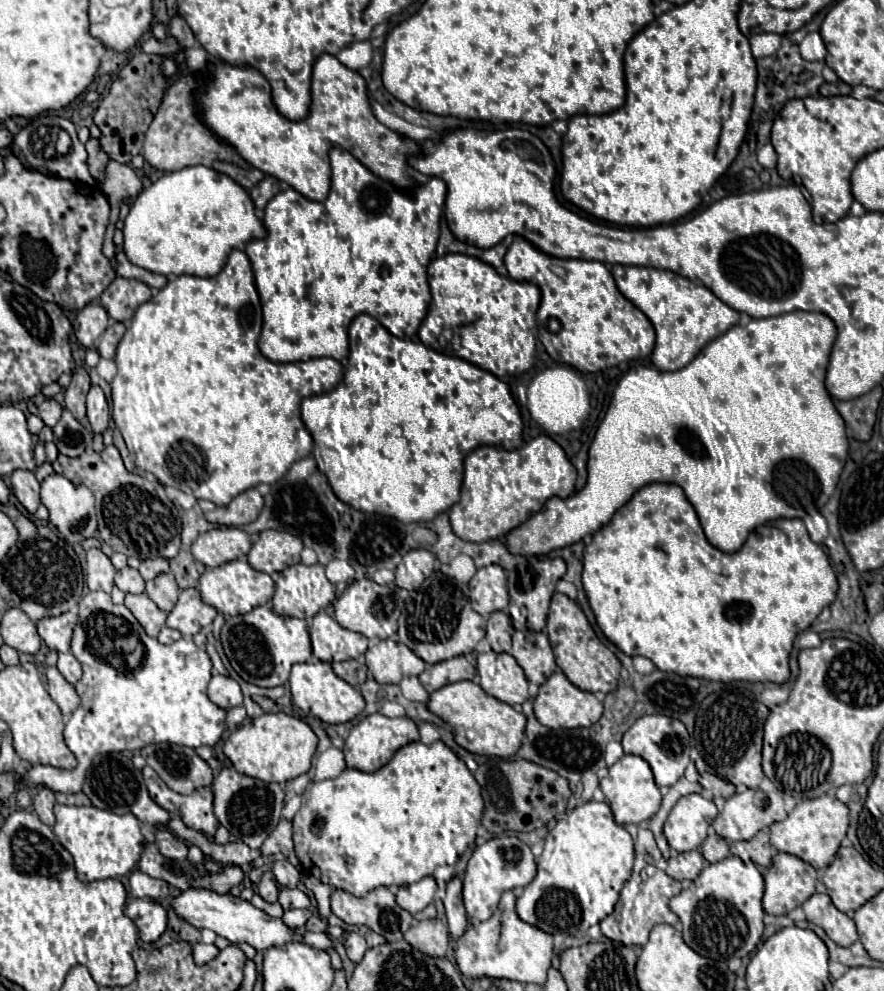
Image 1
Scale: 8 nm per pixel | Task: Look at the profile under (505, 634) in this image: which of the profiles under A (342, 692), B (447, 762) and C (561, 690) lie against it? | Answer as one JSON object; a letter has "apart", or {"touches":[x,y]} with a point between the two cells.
{"A":"apart","B":"apart","C":"apart"}

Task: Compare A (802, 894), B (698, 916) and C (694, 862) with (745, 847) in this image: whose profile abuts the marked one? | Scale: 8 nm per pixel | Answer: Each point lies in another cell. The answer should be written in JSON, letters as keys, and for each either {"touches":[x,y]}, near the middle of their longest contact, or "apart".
{"A":{"touches":[770,861]},"B":{"touches":[749,861]},"C":"apart"}

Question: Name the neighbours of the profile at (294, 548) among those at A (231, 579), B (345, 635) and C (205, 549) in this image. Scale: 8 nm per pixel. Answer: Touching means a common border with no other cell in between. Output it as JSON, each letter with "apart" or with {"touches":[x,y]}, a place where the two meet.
{"A":{"touches":[256,569]},"B":"apart","C":{"touches":[250,549]}}

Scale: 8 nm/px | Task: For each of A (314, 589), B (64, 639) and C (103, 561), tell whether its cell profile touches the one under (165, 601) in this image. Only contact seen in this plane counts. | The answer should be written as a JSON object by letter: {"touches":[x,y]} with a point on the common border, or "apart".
{"A":"apart","B":"apart","C":"apart"}

